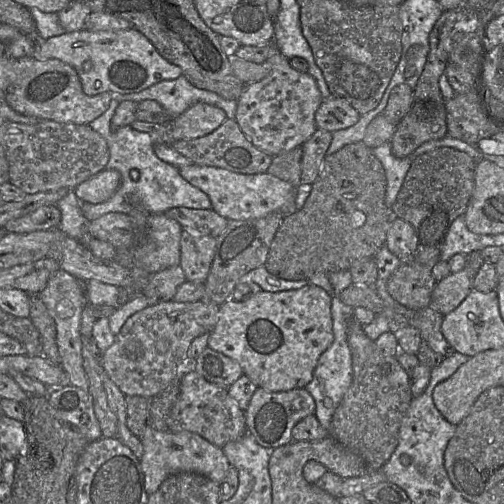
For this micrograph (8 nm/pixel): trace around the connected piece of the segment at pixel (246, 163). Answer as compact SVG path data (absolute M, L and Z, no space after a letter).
M227 118L211 133L190 139L177 140L171 144L172 148L189 158L193 163L223 168L240 174L258 174L267 172L273 156L258 149L242 132L235 119Z

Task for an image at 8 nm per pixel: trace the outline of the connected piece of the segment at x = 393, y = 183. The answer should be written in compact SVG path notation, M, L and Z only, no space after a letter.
M390 142L373 148L372 151L383 166L386 176L385 202L389 208L392 208L412 163L412 156L395 157Z

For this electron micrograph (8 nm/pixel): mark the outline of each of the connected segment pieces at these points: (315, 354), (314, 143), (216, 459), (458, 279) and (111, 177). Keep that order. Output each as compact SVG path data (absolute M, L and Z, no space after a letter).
M310 283L296 290L285 290L281 292L266 292L261 290L249 299L241 302L229 299L219 307L217 321L209 332L208 347L236 361L241 366L244 374L254 382L257 387L263 388L266 391L280 392L304 388L313 378L320 355L329 348L334 340L331 305L331 296L323 288Z
M317 128L302 145L300 180L312 184L318 177L326 152L332 141L332 132Z
M152 428L140 439L144 449L140 465L144 473L145 490L149 496L157 491L168 476L176 472L197 473L221 484L231 467L220 447L194 432L157 431Z
M466 269L451 273L436 282L430 305L442 315L446 315L462 303L472 288L472 278Z
M103 169L77 185L73 191L81 202L99 204L107 201L121 184L121 175L113 169Z

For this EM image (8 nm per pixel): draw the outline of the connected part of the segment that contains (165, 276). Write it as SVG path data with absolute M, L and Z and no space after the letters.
M180 265L169 267L150 275L150 279L142 291L148 300L148 306L170 301L177 288L186 281Z

